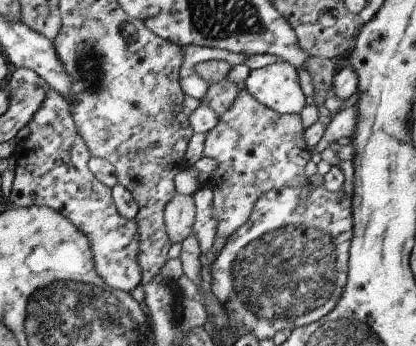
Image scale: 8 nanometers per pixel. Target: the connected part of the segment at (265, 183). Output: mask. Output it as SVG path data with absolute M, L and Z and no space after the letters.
M246 89L240 91L231 107L218 119L218 124L205 137L202 155L214 159L217 169L213 171L211 188L214 195L213 211L217 220L216 240L213 253L223 249L228 237L249 219L255 202L269 190L289 187L307 187L308 176L304 169L311 159L310 149L303 139L303 123L300 114L280 114L261 105Z

